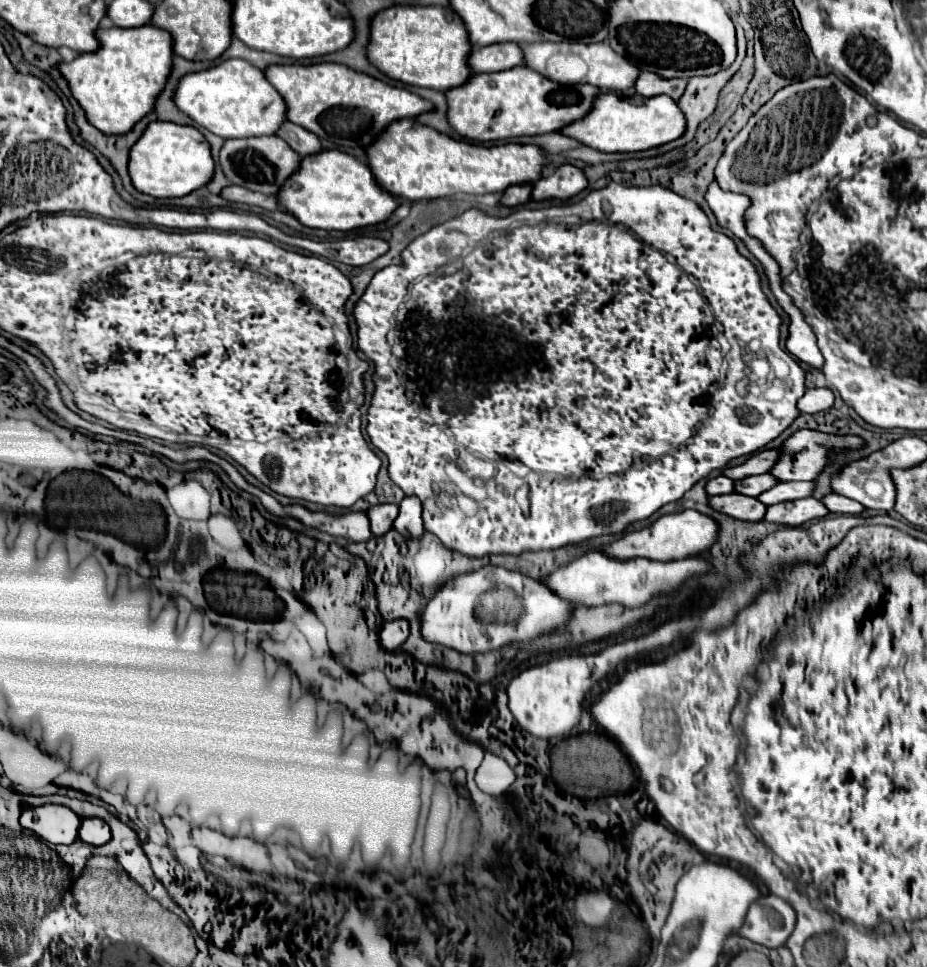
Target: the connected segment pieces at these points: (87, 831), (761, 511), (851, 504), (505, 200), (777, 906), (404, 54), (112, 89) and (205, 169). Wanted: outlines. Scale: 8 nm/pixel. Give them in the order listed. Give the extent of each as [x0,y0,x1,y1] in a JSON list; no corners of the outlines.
[[79,817,111,845],[709,493,765,521],[821,493,865,515],[501,185,531,207],[735,895,795,949],[367,7,475,91],[59,25,173,135],[129,121,215,197]]

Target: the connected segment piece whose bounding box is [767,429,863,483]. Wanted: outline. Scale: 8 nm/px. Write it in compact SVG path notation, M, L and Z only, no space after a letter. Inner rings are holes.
M801 429L801 431L795 431L791 433L783 445L779 447L779 459L775 461L775 467L771 467L771 471L767 471L769 475L775 475L775 479L779 481L813 481L821 469L825 467L827 463L827 453L833 451L833 449L843 449L843 447L849 447L849 449L857 449L863 445L863 439L859 437L853 437L853 435L845 435L845 437L839 437L839 435L825 435L825 433L819 433L819 431L811 431L811 429Z

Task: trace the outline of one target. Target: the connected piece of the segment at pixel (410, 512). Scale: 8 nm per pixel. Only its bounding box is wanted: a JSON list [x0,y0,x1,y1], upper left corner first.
[393,497,425,539]

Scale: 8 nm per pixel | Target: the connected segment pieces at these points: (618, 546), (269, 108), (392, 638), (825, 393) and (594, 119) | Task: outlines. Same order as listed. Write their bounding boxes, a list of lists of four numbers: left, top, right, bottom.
[[601,509,719,561],[175,59,287,139],[379,619,409,651],[797,389,835,415],[561,93,687,153]]

